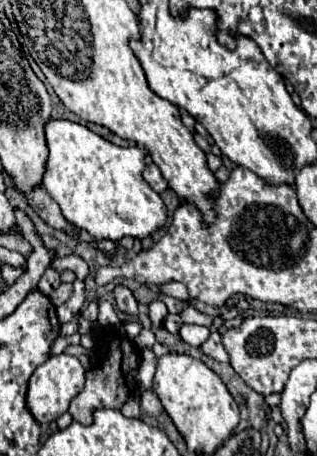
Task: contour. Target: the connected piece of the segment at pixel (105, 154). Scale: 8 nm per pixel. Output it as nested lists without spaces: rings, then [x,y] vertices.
[[[51,119],[45,125],[49,159],[43,175],[43,187],[61,207],[63,217],[79,229],[89,231],[95,239],[121,241],[125,235],[145,239],[167,219],[167,209],[159,193],[155,193],[141,177],[145,155],[139,147],[117,147],[95,135],[85,125]]]

